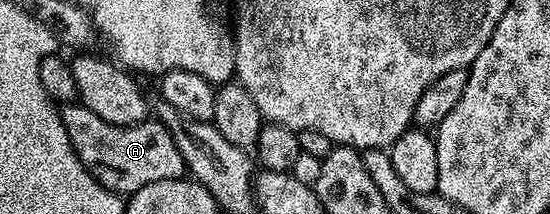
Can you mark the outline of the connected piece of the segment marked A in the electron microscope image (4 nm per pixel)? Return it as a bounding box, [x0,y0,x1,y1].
[60,102,187,194]

